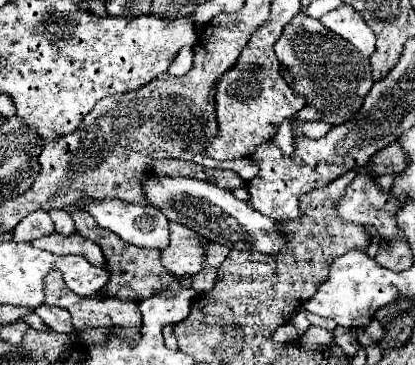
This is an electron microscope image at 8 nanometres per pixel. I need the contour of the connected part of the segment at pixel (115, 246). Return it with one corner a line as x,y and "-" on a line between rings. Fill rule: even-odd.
72,211
72,219
76,223
76,233
94,241
104,257
106,257
106,269
110,273
110,279
108,283
100,289
100,295
102,297
112,297
112,299
120,299
120,301
144,301
146,297
152,297
154,293
162,291
168,287
168,283
174,279
170,273
166,273
166,269
162,267
162,261
160,261
160,251
156,249
140,249
136,245
130,245
122,239
118,239
114,233
102,229
96,225
96,221
86,215
86,211

